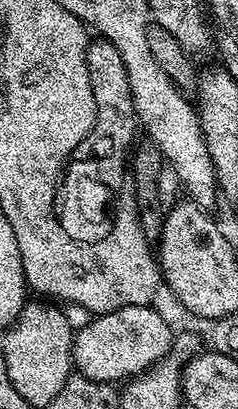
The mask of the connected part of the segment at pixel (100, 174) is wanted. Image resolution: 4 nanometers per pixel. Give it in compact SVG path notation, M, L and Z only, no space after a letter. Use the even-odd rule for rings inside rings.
M92 38L87 44L85 61L89 69L89 89L93 89L95 123L91 127L91 132L79 142L77 149L73 149L69 168L71 167L72 176L76 180L85 175L85 181L93 185L101 185L105 189L105 195L111 197L111 187L121 187L124 182L119 170L122 167L124 170L125 163L119 158L123 154L124 156L128 154L135 131L137 135L135 106L129 77L125 73L125 61L121 61L121 53L117 53L117 49L108 39ZM127 146L129 146L128 151Z

